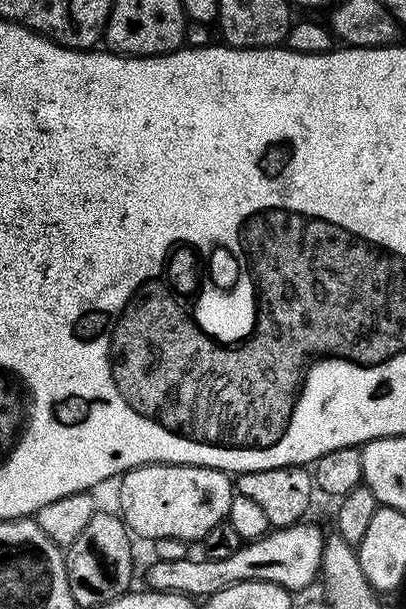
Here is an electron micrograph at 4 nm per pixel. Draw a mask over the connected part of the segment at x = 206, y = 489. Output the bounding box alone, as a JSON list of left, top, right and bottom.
[118,464,236,542]

